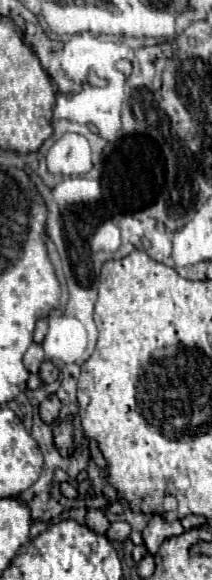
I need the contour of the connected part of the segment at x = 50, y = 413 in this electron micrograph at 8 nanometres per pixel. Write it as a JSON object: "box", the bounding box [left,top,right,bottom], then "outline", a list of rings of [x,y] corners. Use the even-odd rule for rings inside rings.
{"box":[39,394,61,424],"outline":[[[55,394],[47,396],[47,398],[41,402],[41,406],[39,406],[41,420],[47,422],[47,424],[53,424],[53,422],[59,418],[59,410],[61,410],[61,400],[59,400]]]}

